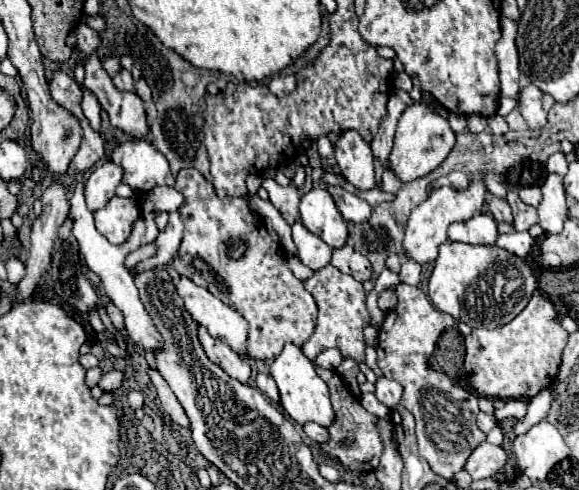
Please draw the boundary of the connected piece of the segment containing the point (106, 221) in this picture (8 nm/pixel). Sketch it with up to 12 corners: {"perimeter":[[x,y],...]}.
{"perimeter":[[113,197],[93,213],[107,241],[127,241],[141,211],[131,199]]}

